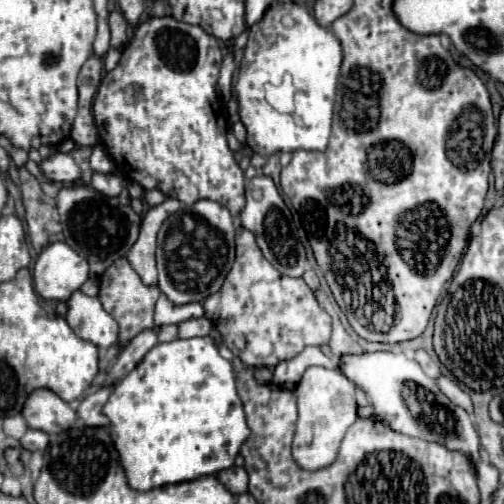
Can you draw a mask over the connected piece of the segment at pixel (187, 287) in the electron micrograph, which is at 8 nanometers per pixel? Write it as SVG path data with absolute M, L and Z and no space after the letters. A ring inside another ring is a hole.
M197 201L183 207L163 223L157 235L157 269L159 289L175 303L203 303L219 291L235 261L235 225L233 217L217 201Z

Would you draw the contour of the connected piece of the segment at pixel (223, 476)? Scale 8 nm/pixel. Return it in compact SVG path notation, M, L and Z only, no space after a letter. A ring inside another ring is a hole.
M231 467L231 469L225 469L217 475L217 479L235 495L241 495L241 493L247 493L247 487L249 487L249 477L247 477L247 471L243 467Z

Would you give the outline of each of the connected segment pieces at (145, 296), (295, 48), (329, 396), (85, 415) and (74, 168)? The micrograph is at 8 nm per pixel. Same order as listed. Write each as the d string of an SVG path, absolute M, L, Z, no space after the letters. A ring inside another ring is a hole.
M125 257L117 259L103 275L99 283L99 299L103 307L115 317L119 323L119 341L125 345L131 341L135 335L139 335L145 329L155 327L153 323L153 311L155 311L155 301L159 297L159 289L155 287L145 287L139 279L139 275L133 271L133 267L127 263Z
M277 1L267 9L265 17L249 29L239 77L233 85L239 101L239 115L247 129L247 145L253 153L269 157L279 151L327 149L341 61L343 51L339 39L331 29L321 27L303 5ZM269 85L279 87L275 103L269 103ZM291 91L293 97L285 101Z
M309 367L303 379L299 381L295 395L297 395L299 419L293 439L293 459L305 471L319 471L335 461L345 431L357 419L355 383L351 383L341 371L331 371L325 367Z
M107 387L107 389L97 389L95 393L87 395L87 397L81 401L81 405L79 405L79 409L77 409L77 415L79 415L79 419L81 419L87 427L105 427L105 425L109 423L107 417L101 413L105 401L109 399L109 393L111 393L111 387Z
M55 153L47 159L43 159L43 173L45 177L65 183L65 185L75 185L81 181L81 167L75 163L75 159L67 153Z

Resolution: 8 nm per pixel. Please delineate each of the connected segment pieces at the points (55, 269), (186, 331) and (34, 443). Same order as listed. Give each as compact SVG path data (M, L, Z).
M67 243L47 245L33 271L35 291L49 301L69 299L75 289L79 289L89 277L89 265L79 257Z
M201 317L201 319L187 319L179 323L177 329L179 329L177 333L179 339L191 339L191 337L207 337L213 325L205 317Z
M27 429L27 433L19 441L21 441L21 447L27 451L45 451L45 447L49 443L49 435L45 431Z

